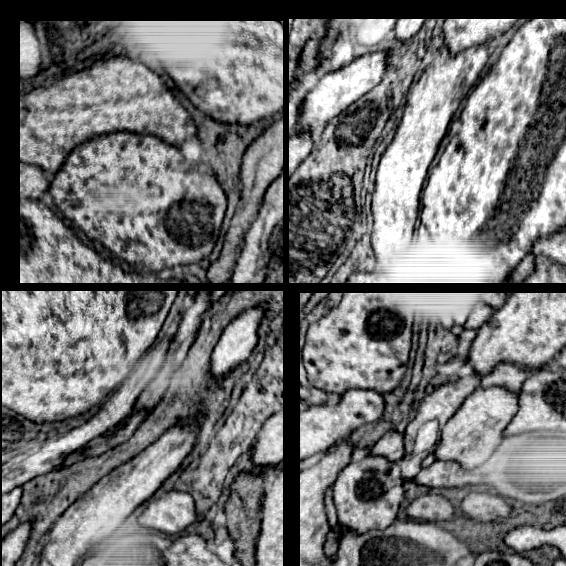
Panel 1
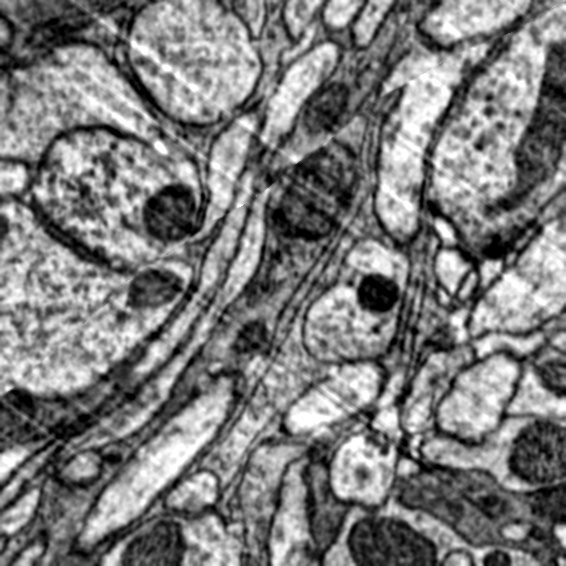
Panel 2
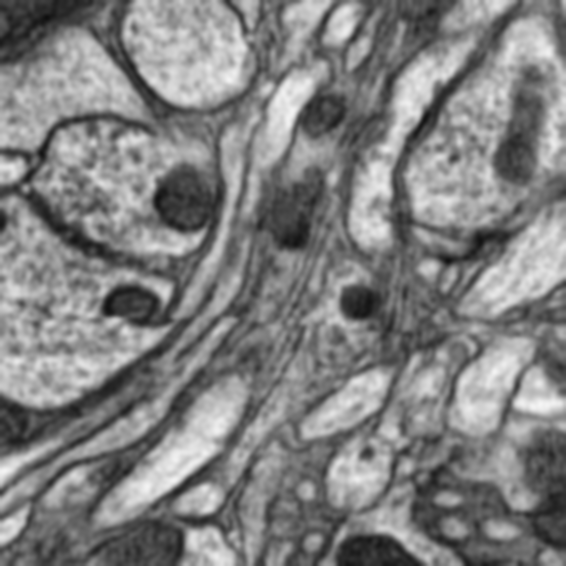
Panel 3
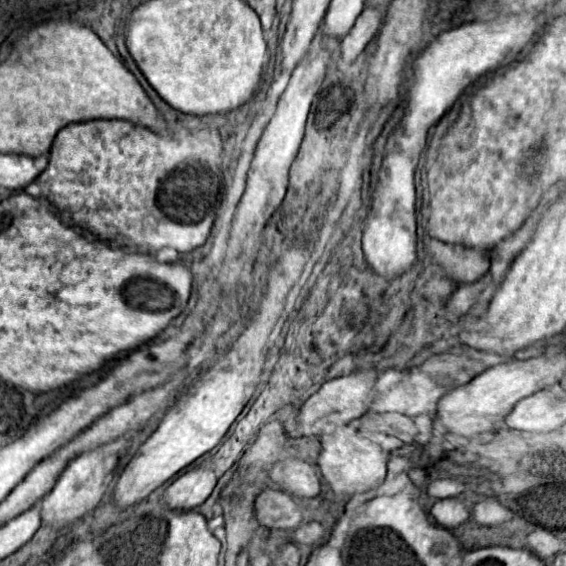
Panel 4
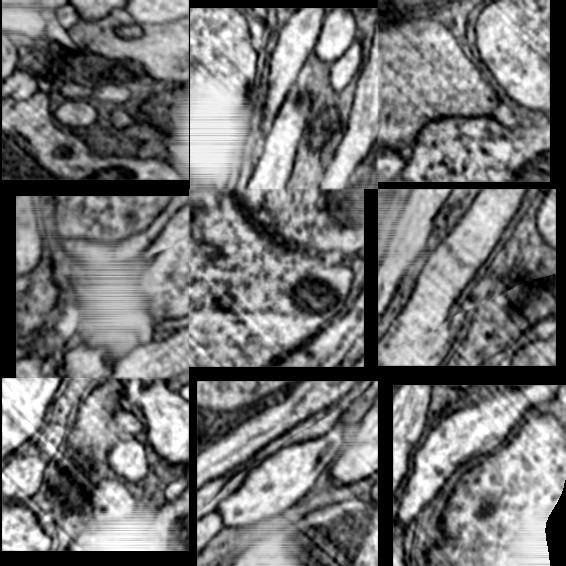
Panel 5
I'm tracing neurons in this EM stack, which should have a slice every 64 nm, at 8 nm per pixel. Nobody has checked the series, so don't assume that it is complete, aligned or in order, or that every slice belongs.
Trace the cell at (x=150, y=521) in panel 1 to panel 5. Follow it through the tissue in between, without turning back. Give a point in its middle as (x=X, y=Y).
(x=22, y=478)

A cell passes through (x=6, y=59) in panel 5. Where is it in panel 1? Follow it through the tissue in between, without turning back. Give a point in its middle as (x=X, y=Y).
(x=369, y=493)

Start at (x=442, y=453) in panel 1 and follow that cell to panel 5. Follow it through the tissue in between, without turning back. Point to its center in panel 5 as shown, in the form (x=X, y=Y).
(x=134, y=377)

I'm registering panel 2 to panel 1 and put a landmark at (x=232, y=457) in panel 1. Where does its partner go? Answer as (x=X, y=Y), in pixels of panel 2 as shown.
(x=246, y=442)

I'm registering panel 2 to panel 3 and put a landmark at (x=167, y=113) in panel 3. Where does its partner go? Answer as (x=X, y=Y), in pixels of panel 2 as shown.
(x=166, y=125)

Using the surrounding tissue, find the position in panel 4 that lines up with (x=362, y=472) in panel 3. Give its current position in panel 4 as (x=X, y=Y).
(x=355, y=468)

